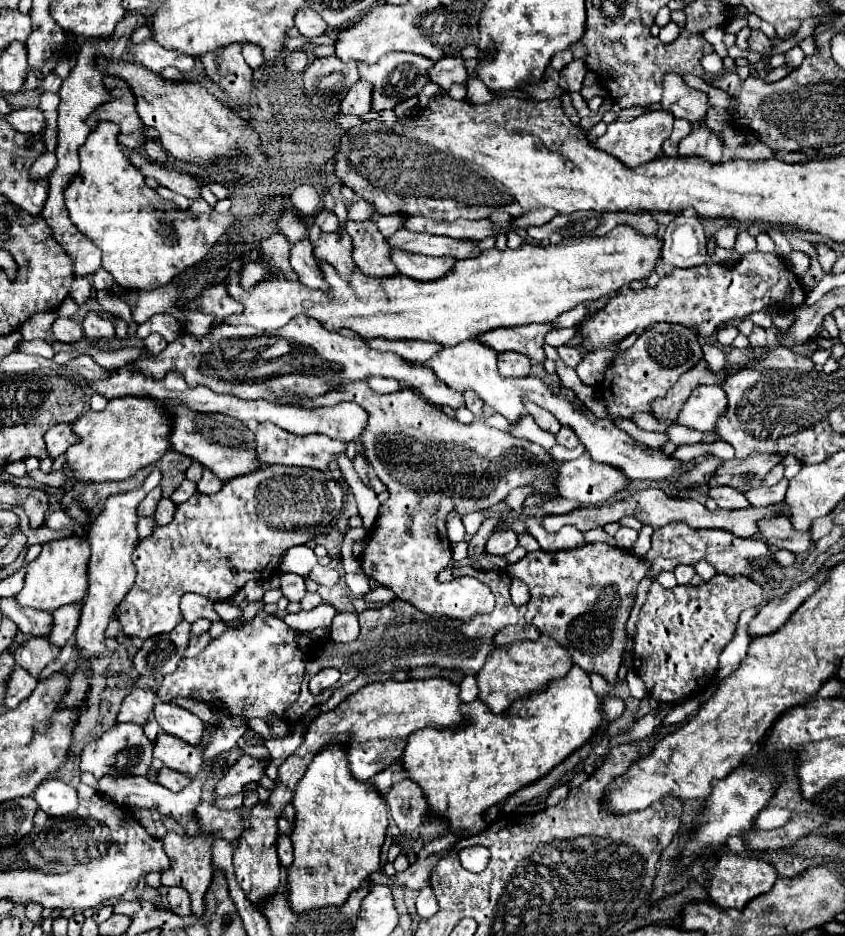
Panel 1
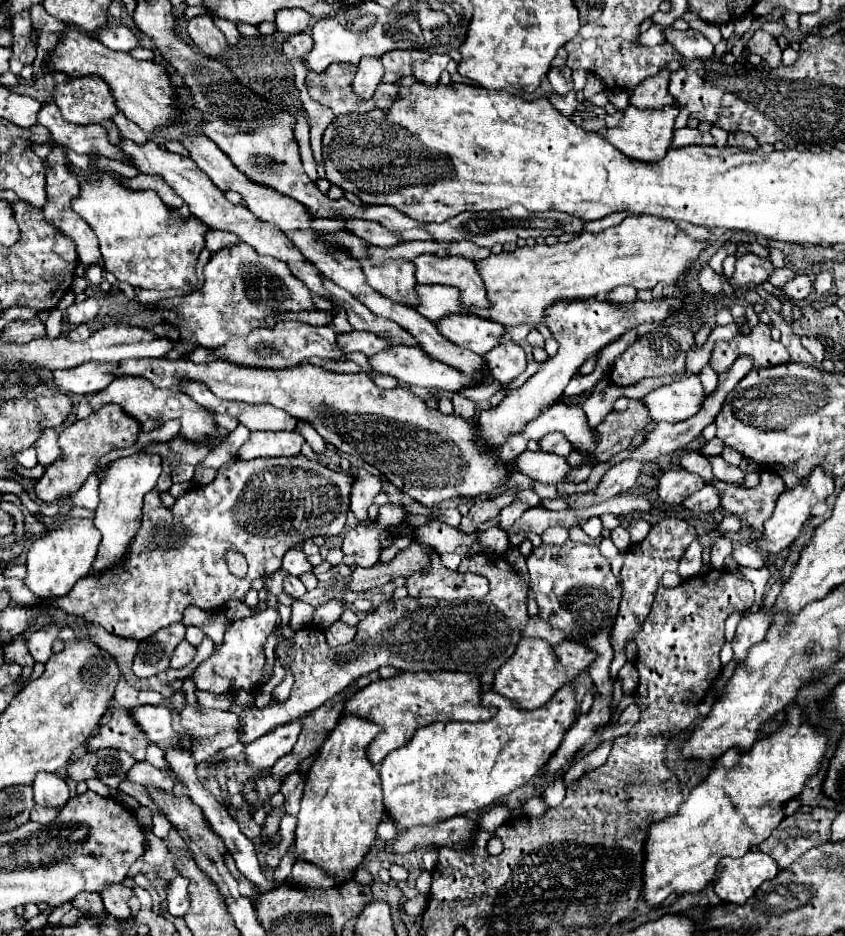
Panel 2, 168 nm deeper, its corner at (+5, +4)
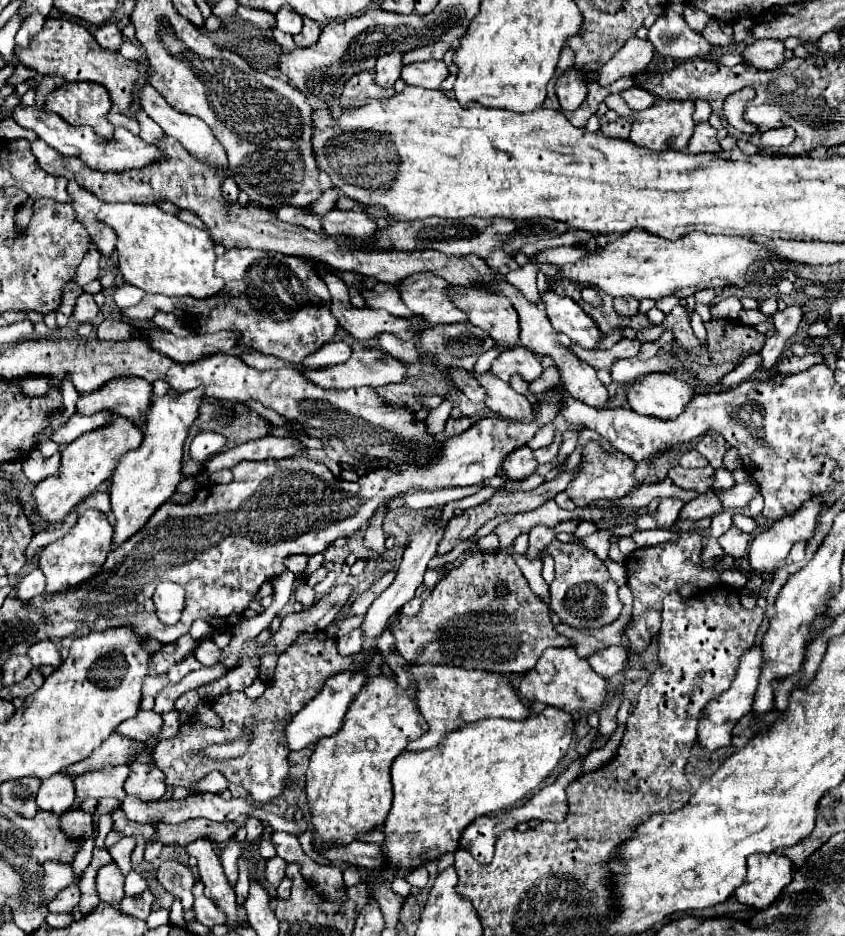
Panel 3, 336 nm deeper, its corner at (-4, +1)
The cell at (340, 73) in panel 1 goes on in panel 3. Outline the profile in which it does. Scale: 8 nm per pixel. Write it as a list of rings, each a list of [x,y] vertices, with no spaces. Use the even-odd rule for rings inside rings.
[[[364,70],[344,82],[344,88],[342,88],[342,94],[338,96],[338,100],[346,110],[352,110],[352,108],[364,106],[368,102],[368,98],[386,100],[392,94],[394,94],[392,88],[380,88],[372,82],[372,70]]]

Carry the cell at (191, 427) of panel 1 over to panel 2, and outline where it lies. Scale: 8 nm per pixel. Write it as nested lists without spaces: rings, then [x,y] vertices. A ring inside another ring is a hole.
[[[115,377],[115,381],[111,381],[111,385],[107,385],[107,389],[103,389],[103,393],[95,393],[89,401],[89,405],[93,409],[99,409],[101,405],[107,405],[107,403],[121,405],[121,409],[127,415],[135,417],[141,423],[143,431],[157,429],[161,425],[161,417],[175,417],[175,419],[181,421],[181,431],[179,433],[185,439],[199,441],[199,443],[213,441],[213,445],[223,441],[223,435],[217,431],[217,427],[213,423],[213,417],[205,407],[197,405],[195,401],[191,401],[191,397],[187,397],[185,393],[181,393],[177,389],[157,389],[143,377]]]

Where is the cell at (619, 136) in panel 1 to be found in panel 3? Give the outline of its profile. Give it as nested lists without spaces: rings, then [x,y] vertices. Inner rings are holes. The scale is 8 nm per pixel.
[[[658,100],[652,108],[636,112],[636,120],[632,122],[632,132],[630,132],[630,142],[642,148],[648,148],[652,152],[664,152],[664,150],[686,150],[688,140],[694,134],[694,102],[684,100],[684,102],[666,102]]]

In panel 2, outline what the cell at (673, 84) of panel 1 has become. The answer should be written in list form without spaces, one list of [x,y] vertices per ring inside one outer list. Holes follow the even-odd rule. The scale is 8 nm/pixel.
[[[659,71],[655,77],[643,79],[637,87],[635,93],[629,95],[629,105],[639,107],[639,109],[663,109],[665,105],[675,105],[673,97],[667,91],[667,81],[669,81],[669,71]]]

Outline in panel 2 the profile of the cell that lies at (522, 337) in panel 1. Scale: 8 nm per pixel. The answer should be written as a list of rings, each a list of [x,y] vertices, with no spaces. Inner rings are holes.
[[[449,313],[447,317],[443,317],[443,321],[439,321],[437,329],[439,329],[439,333],[441,333],[447,341],[451,341],[451,343],[455,343],[455,345],[459,345],[459,347],[471,349],[471,351],[477,353],[477,355],[489,353],[489,351],[491,351],[495,345],[499,345],[501,339],[503,339],[503,325],[499,325],[499,323],[495,323],[495,321],[489,321],[489,319],[483,319],[483,317],[469,315],[469,313]]]

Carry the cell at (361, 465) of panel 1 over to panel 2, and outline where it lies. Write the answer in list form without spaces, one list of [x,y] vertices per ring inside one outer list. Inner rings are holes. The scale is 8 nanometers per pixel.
[[[359,469],[357,477],[359,481],[355,483],[353,495],[351,495],[351,511],[361,523],[365,523],[369,519],[367,509],[373,505],[375,495],[381,491],[381,481],[371,473],[367,473],[365,469]]]

